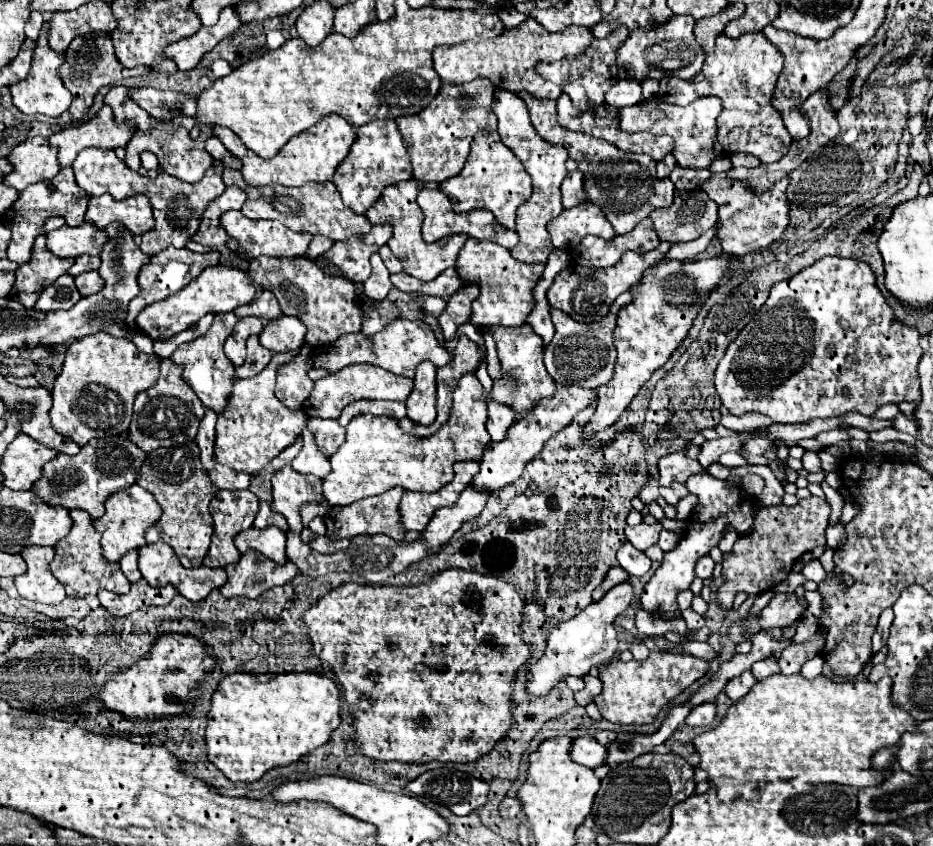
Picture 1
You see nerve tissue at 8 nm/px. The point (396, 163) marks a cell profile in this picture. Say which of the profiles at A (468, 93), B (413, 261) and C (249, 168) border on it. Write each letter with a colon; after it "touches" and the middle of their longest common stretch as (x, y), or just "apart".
A: touches (405, 147)
B: touches (382, 192)
C: touches (347, 154)

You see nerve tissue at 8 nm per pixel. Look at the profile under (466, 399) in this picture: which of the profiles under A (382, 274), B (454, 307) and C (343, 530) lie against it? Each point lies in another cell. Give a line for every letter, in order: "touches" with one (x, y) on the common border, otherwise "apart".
A: apart
B: apart
C: touches (369, 496)

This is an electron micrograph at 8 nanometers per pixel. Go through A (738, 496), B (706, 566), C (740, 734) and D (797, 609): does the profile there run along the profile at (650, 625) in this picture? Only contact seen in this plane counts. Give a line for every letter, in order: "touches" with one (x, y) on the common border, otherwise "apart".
A: touches (648, 611)
B: apart
C: apart
D: apart

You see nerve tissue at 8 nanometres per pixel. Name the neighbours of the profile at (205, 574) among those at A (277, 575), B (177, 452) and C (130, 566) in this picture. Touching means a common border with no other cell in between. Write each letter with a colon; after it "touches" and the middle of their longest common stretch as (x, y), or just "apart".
A: touches (226, 578)
B: touches (175, 554)
C: touches (138, 564)

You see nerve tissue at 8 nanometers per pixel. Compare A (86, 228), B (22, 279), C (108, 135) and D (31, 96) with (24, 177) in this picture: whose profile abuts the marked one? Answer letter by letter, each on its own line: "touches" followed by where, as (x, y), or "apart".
A: apart
B: apart
C: touches (56, 152)
D: apart

